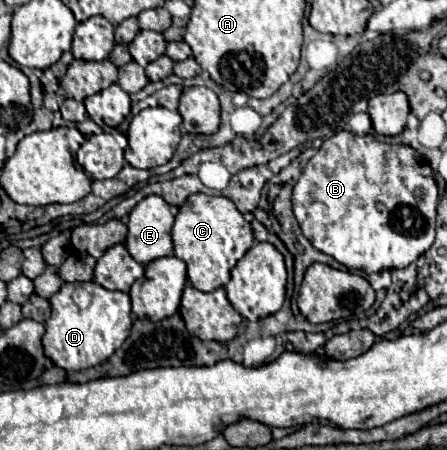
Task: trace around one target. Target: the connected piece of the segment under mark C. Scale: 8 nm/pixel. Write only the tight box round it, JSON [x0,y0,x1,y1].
[171,194,253,292]

